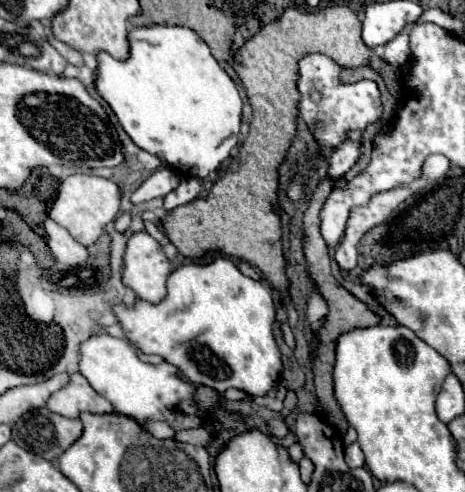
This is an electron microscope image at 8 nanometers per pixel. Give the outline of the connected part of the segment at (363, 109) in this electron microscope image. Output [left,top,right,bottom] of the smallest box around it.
[296,52,382,178]

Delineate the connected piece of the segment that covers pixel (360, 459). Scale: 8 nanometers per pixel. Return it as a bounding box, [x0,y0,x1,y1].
[344,442,364,468]

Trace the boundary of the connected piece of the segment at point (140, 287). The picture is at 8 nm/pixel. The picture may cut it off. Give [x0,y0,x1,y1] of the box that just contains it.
[122,232,170,304]

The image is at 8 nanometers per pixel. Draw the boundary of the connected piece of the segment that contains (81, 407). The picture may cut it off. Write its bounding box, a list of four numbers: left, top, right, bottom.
[46,372,114,418]

